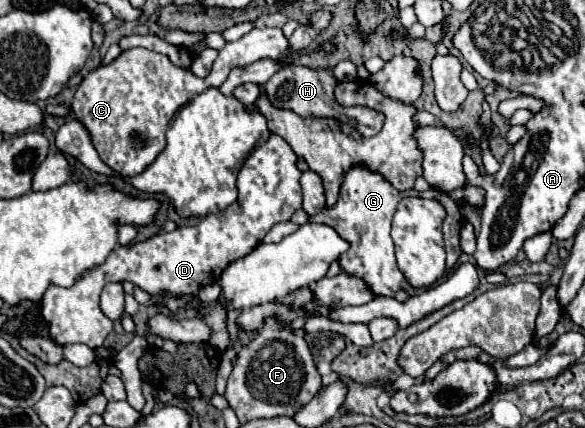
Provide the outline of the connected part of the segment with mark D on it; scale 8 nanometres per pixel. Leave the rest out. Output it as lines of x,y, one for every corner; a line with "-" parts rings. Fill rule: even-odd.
272,134
266,144
252,150
240,168
236,180
238,200
232,206
208,214
196,226
176,228
174,232
156,234
144,242
116,246
106,262
82,272
74,286
50,286
40,300
42,318
50,324
50,338
60,346
74,342
82,342
90,348
102,346
112,330
112,320
100,310
100,292
108,282
132,282
150,294
196,294
200,288
212,284
230,262
252,252
274,224
290,220
292,214
302,208
300,174
296,154
288,142

